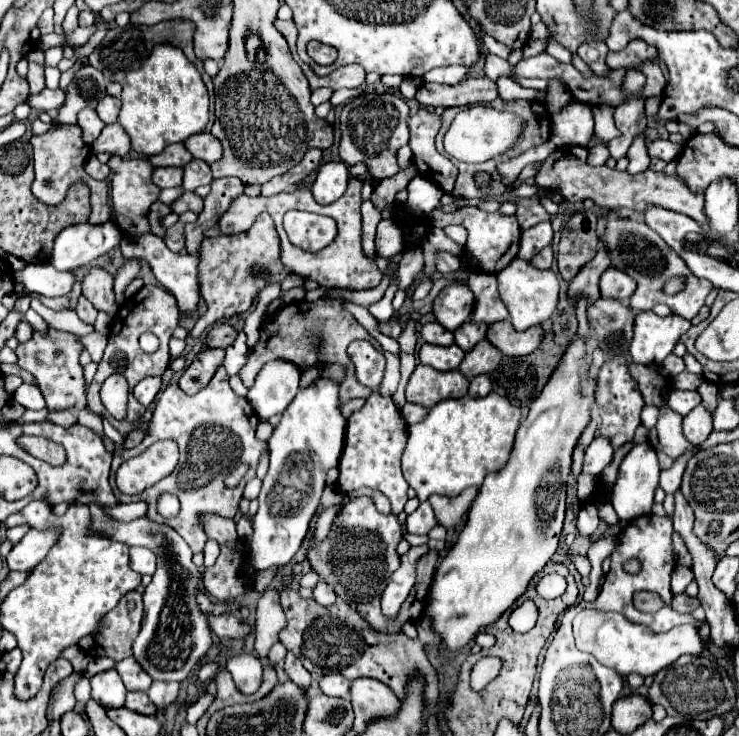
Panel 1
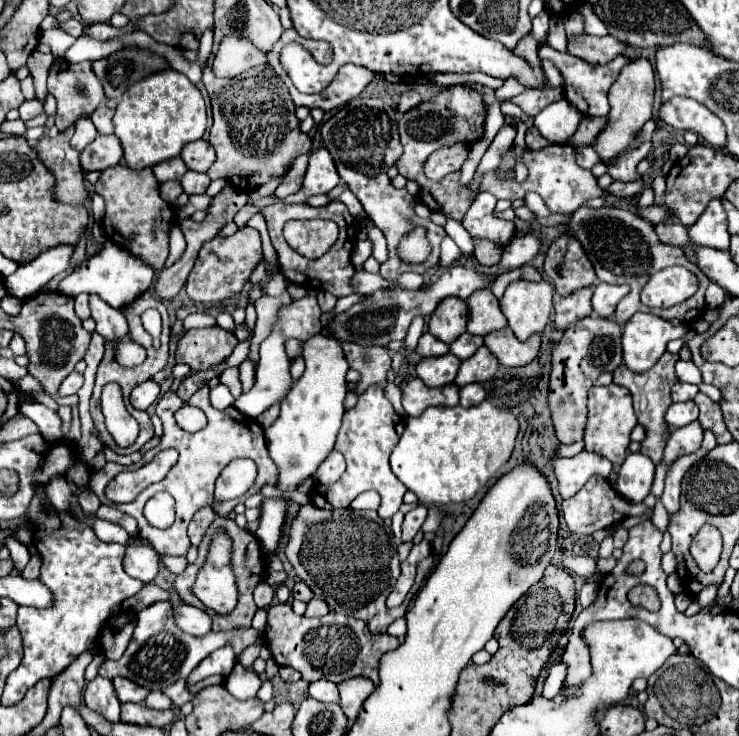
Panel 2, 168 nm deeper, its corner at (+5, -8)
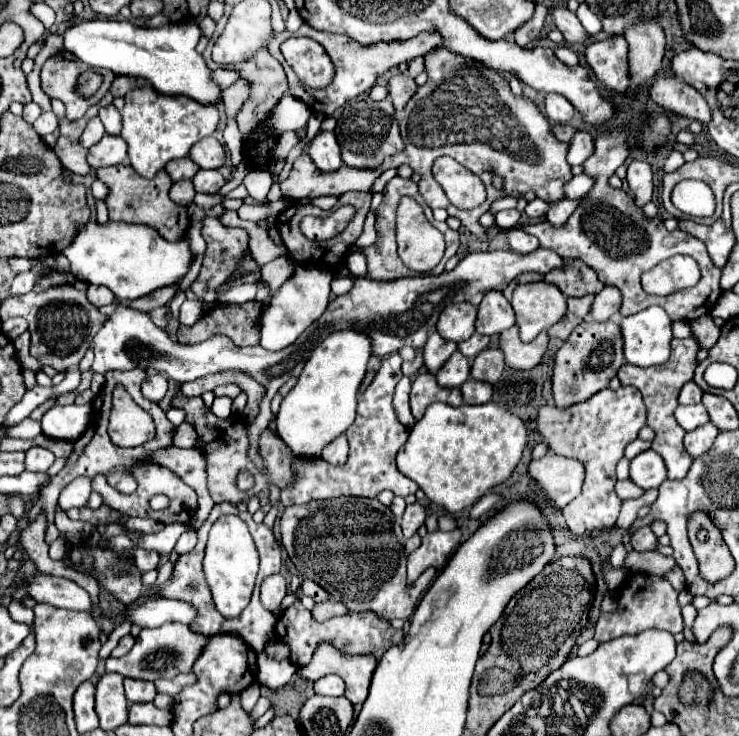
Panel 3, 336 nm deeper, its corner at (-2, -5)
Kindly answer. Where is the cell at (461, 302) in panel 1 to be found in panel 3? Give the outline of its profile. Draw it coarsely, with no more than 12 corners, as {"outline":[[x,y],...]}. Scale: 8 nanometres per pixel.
{"outline":[[458,302],[442,310],[442,338],[462,342],[474,334],[476,308]]}

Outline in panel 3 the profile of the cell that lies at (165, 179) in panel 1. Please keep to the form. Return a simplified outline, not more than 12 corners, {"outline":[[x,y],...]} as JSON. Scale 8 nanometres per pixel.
{"outline":[[192,180],[174,182],[170,198],[180,204],[192,204],[196,190]]}

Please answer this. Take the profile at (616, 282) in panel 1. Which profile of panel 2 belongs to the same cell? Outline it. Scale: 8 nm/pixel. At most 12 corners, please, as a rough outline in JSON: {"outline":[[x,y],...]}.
{"outline":[[597,283],[593,311],[609,319],[629,293],[627,285]]}

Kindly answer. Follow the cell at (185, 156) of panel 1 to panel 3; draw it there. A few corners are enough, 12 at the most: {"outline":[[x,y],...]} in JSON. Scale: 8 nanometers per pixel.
{"outline":[[186,156],[164,170],[176,180],[192,178],[200,168]]}

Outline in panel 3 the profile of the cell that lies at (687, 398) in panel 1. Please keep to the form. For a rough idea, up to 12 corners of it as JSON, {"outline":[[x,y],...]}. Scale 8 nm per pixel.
{"outline":[[680,404],[674,414],[686,432],[708,422],[704,404]]}

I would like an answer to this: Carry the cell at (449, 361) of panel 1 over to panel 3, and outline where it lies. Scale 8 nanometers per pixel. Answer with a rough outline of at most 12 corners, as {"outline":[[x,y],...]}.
{"outline":[[454,352],[436,372],[444,388],[460,388],[470,378],[470,360]]}

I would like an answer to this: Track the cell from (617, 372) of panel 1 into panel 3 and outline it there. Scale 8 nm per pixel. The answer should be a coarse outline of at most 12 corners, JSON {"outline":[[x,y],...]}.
{"outline":[[604,388],[568,410],[540,408],[554,454],[586,464],[568,530],[616,524],[616,464],[646,424],[642,394]]}

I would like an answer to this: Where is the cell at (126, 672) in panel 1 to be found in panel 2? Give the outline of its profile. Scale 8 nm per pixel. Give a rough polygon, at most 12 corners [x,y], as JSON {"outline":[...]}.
{"outline":[[125,677],[113,679],[121,703],[143,703],[147,689]]}

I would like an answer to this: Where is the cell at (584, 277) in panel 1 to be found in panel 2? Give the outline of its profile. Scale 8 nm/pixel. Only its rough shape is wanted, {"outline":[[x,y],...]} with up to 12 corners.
{"outline":[[591,289],[555,303],[553,327],[567,329],[591,315]]}

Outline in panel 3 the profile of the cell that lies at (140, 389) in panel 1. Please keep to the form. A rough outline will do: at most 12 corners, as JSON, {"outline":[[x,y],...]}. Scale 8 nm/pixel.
{"outline":[[150,374],[142,382],[142,394],[160,402],[168,390],[166,376]]}

